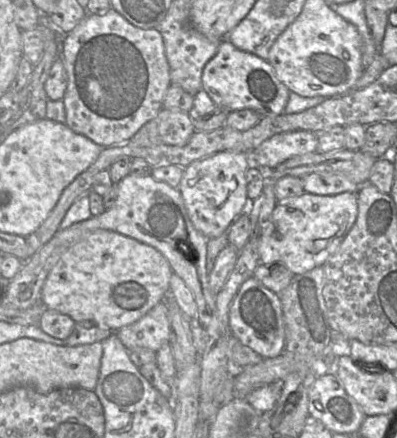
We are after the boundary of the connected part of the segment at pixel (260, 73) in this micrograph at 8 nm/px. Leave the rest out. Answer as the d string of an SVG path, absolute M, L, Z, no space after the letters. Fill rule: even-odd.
M227 38L219 42L215 56L205 65L202 89L217 108L228 111L252 109L263 116L284 114L290 91L276 77L267 60L236 48Z

